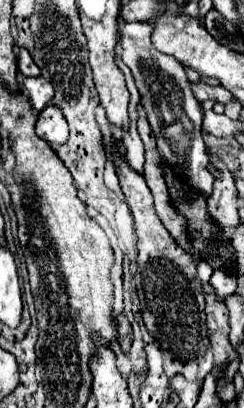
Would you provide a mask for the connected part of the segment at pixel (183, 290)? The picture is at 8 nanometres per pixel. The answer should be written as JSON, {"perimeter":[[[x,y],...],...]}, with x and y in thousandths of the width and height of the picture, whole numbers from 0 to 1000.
{"perimeter":[[[480,375],[480,429],[488,453],[529,498],[529,512],[553,537],[561,566],[561,669],[553,669],[553,708],[578,738],[578,777],[619,826],[660,846],[668,860],[701,865],[709,880],[742,890],[775,890],[824,880],[848,860],[848,772],[840,772],[840,713],[832,694],[807,674],[799,630],[766,620],[668,556],[660,537],[627,507],[627,478],[594,449],[594,439],[553,424],[520,390]]]}

